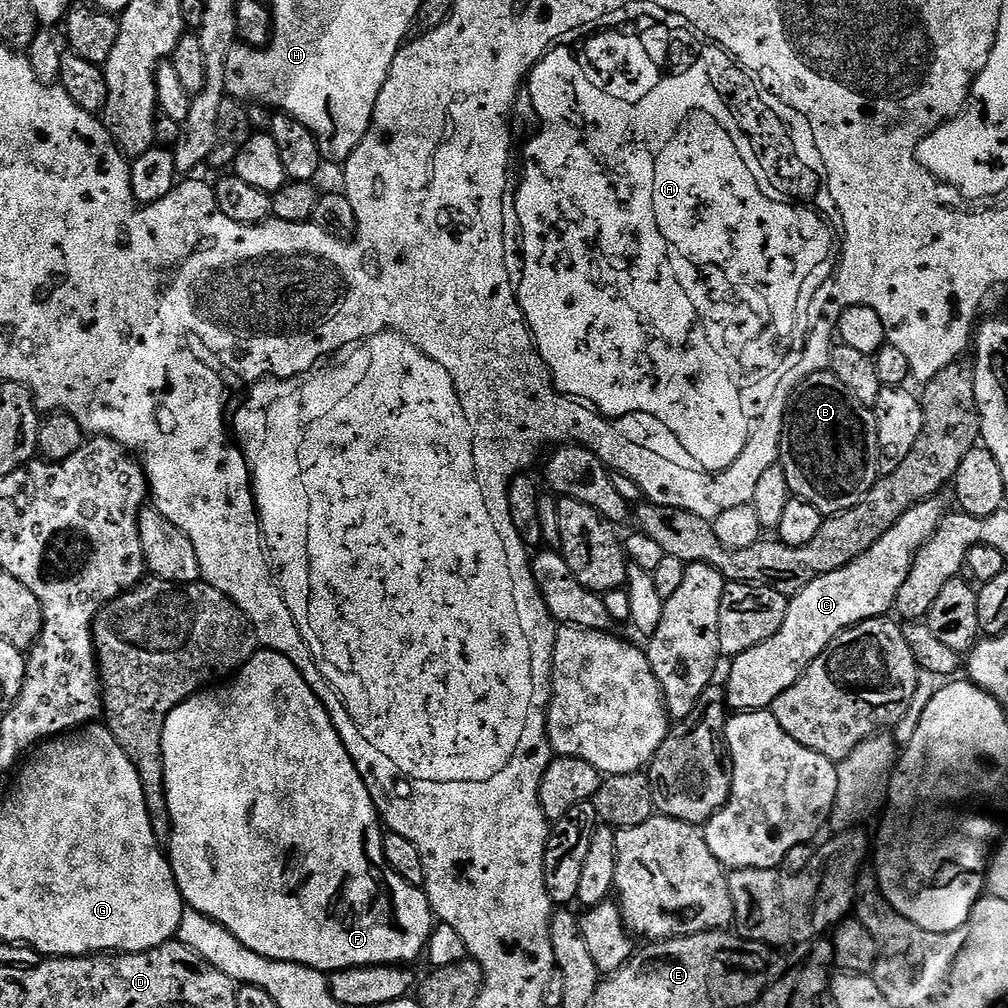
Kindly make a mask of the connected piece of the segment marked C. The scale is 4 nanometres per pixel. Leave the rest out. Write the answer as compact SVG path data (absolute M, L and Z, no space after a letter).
M931 498L918 502L913 508L906 510L906 514L902 514L902 518L898 518L898 522L894 522L894 526L890 526L890 530L886 530L886 534L882 534L882 538L878 538L878 542L874 542L874 546L870 546L858 558L838 570L814 577L801 592L791 597L780 629L761 644L746 649L741 656L731 661L732 669L728 672L728 684L726 683L727 707L732 710L771 709L772 701L776 700L778 694L794 684L801 672L808 669L808 664L814 662L814 658L818 658L822 650L826 650L829 642L843 628L875 616L887 617L893 611L896 595L908 577L908 570L917 549L936 532L936 527L946 515L946 509L938 501L939 499Z

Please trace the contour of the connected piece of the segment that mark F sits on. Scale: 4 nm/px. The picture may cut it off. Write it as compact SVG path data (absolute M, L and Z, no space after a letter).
M257 650L227 682L205 687L188 696L166 718L161 736L165 798L169 822L172 823L166 855L185 905L218 921L223 928L230 930L230 934L234 934L234 938L238 938L238 942L242 942L242 946L246 946L246 950L254 950L254 954L262 954L262 958L294 962L325 974L352 967L404 966L408 964L407 960L416 960L419 956L421 959L434 927L434 913L428 904L428 895L413 884L405 884L384 863L381 821L343 746L331 714L314 694L306 678L302 678L298 666L294 666L290 658L267 650Z

